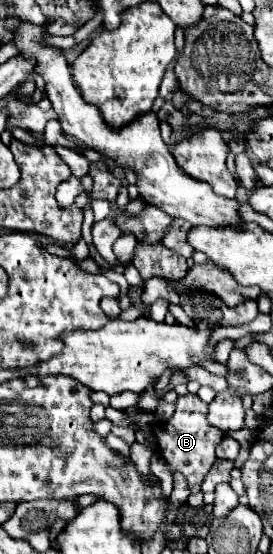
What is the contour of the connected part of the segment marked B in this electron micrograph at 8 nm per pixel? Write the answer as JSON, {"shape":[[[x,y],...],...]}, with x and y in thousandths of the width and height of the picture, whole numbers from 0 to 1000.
{"shape":[[[681,711],[645,722],[645,744],[615,762],[579,762],[564,769],[564,787],[586,805],[586,819],[608,830],[623,852],[667,852],[689,866],[689,881],[703,892],[733,888],[733,874],[769,848],[769,841],[791,834],[784,809],[806,801],[821,783],[791,776],[784,769],[762,769],[755,758],[762,729],[747,729],[718,711]]]}

